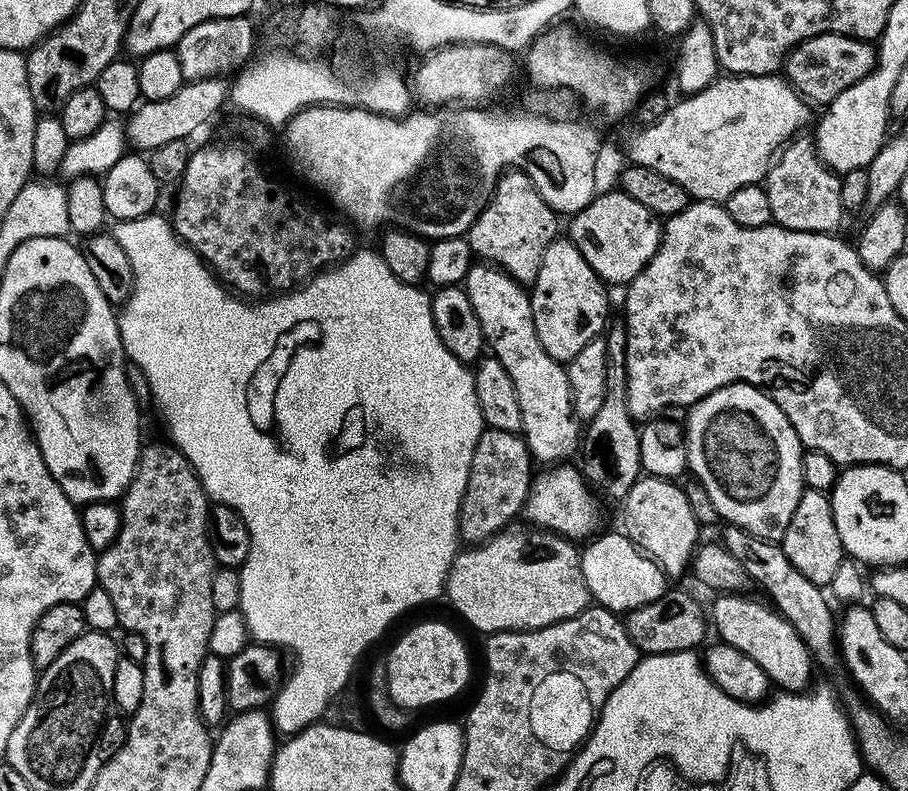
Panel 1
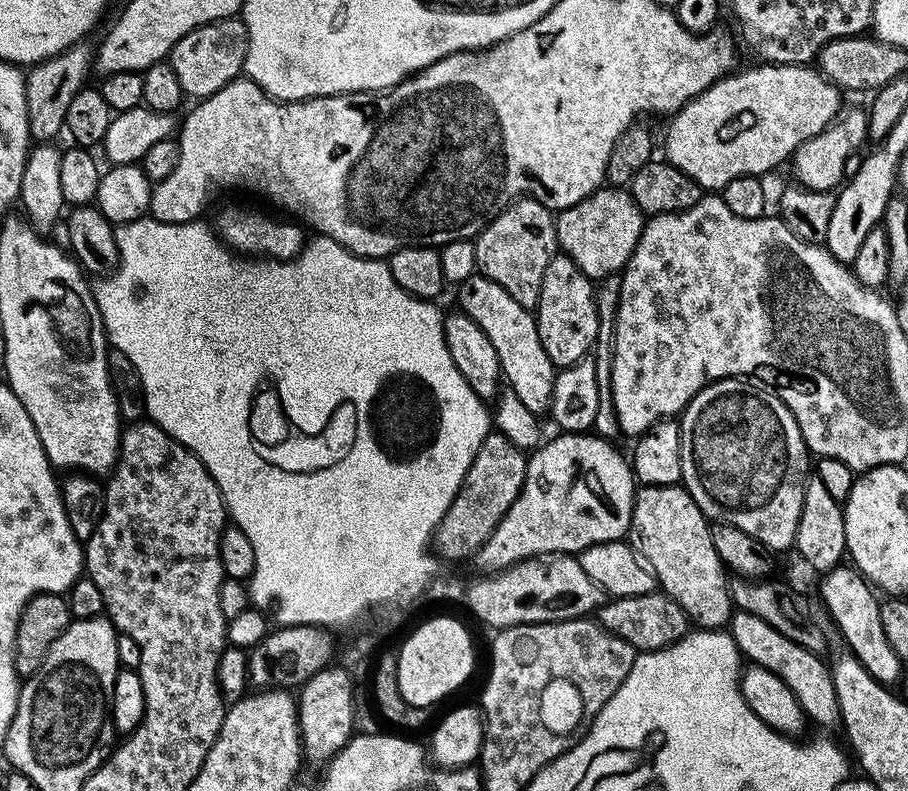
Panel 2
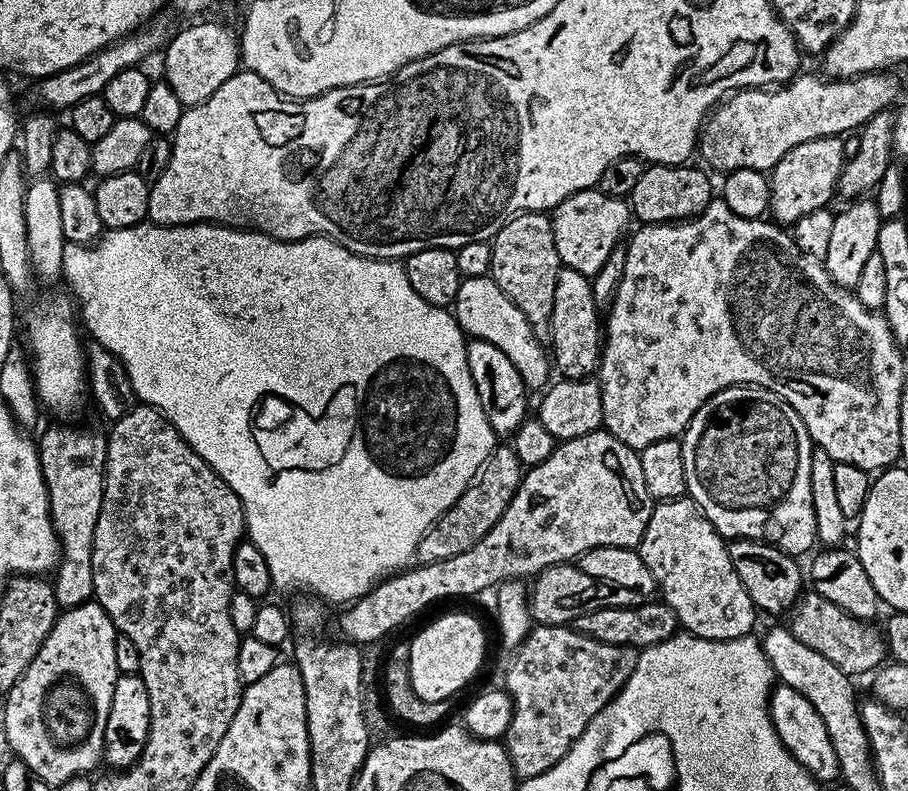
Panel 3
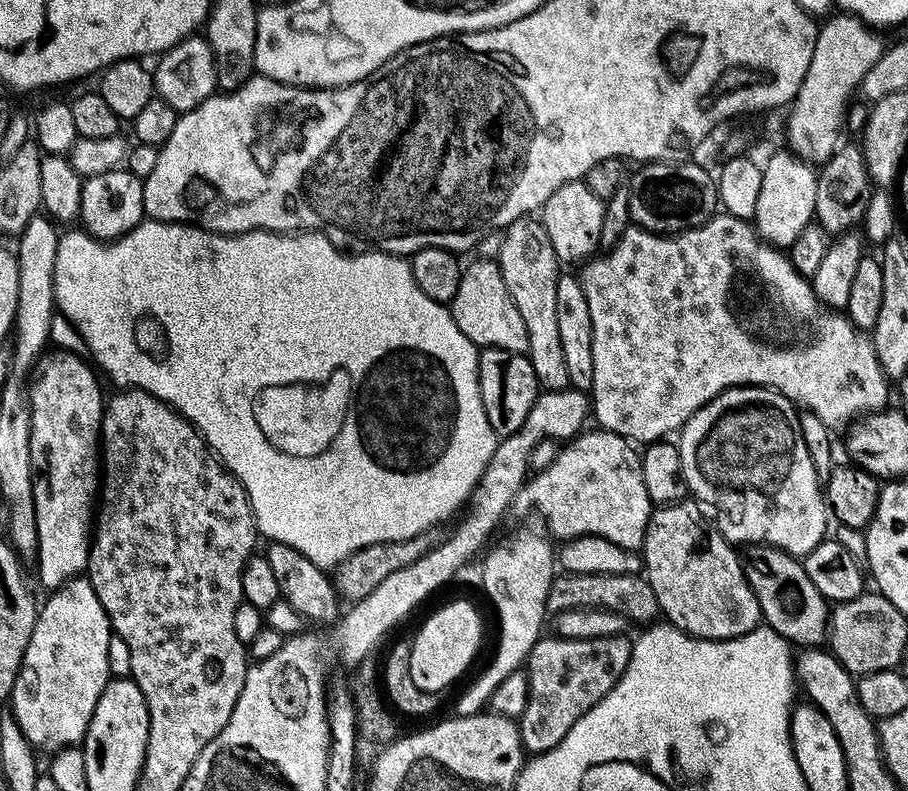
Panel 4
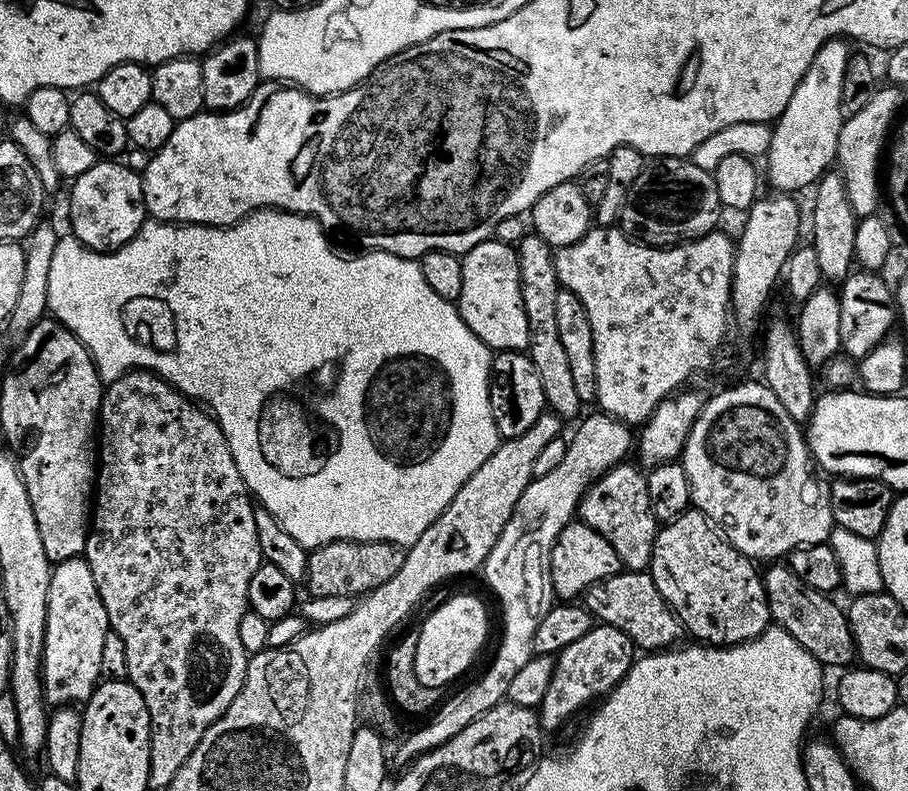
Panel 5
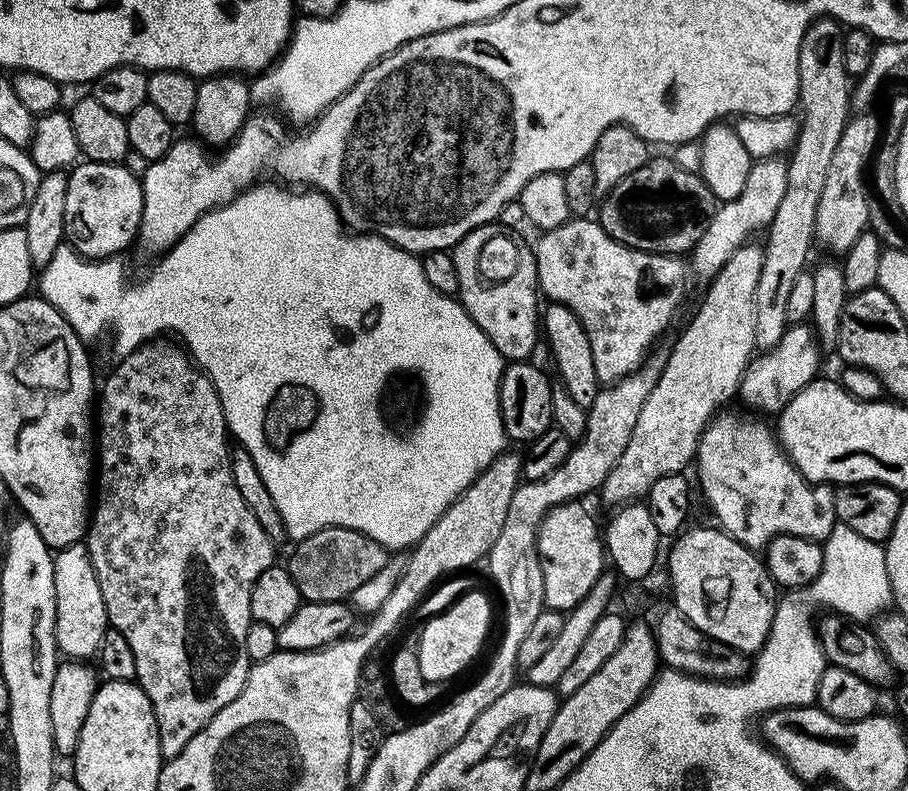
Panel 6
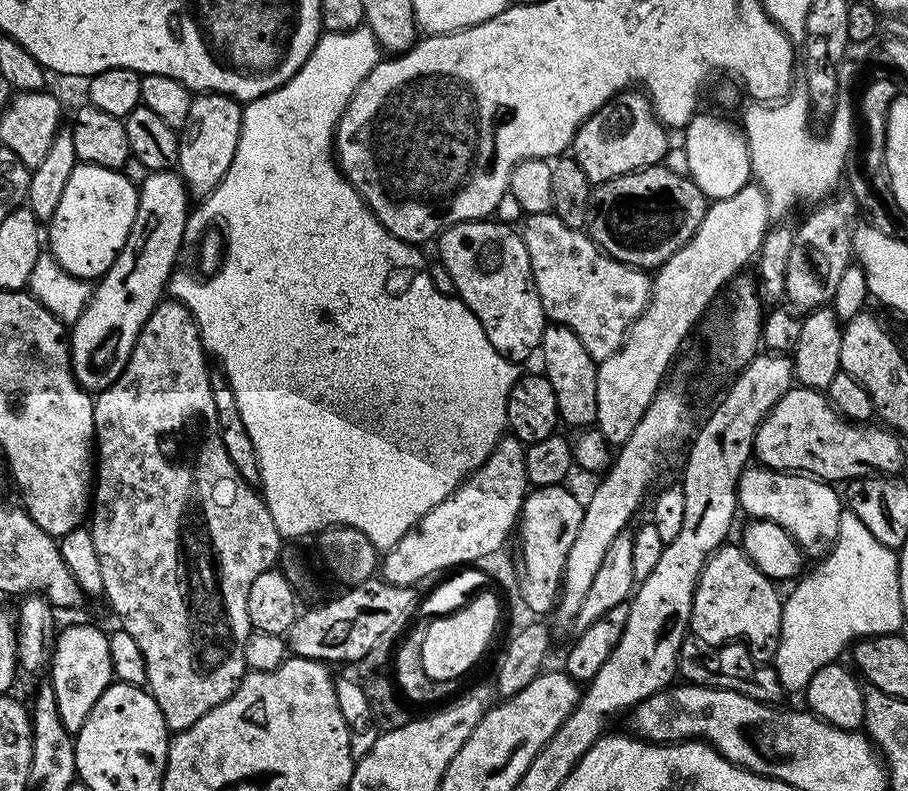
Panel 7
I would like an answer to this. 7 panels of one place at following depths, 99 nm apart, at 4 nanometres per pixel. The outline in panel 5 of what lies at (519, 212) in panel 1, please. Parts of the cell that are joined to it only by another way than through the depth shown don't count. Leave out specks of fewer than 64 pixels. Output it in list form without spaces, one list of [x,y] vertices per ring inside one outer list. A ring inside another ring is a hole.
[[[529,234],[518,241],[516,253],[520,259],[522,306],[526,310],[526,330],[528,331],[526,355],[534,362],[534,370],[538,370],[545,405],[555,412],[561,421],[568,422],[572,419],[575,421],[581,415],[582,401],[578,398],[578,390],[574,386],[574,377],[570,371],[570,362],[560,341],[556,325],[556,299],[562,289],[552,261],[554,250],[541,236]]]

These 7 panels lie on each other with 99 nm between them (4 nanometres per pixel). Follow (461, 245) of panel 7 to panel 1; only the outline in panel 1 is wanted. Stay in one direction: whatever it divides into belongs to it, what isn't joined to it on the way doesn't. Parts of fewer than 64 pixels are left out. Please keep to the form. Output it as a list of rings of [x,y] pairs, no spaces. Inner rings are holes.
[[[476,262],[466,274],[463,288],[482,322],[485,345],[491,355],[506,366],[506,374],[514,378],[514,394],[518,394],[518,406],[522,406],[522,435],[528,442],[533,461],[552,466],[577,455],[582,444],[582,424],[572,410],[572,395],[568,385],[565,365],[550,358],[538,342],[538,330],[534,330],[532,297],[525,285],[510,278],[498,267],[488,262]]]

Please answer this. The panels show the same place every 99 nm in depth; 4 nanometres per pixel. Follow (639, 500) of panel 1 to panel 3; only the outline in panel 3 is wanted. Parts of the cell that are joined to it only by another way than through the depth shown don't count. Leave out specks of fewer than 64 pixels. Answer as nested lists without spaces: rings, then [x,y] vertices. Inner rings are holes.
[[[656,500],[649,507],[642,534],[634,547],[638,558],[642,558],[642,566],[646,566],[646,584],[647,587],[652,587],[652,592],[656,595],[655,603],[679,631],[687,632],[689,636],[725,640],[728,636],[743,636],[751,629],[756,621],[758,609],[735,573],[725,537],[709,524],[708,517],[691,500]]]

